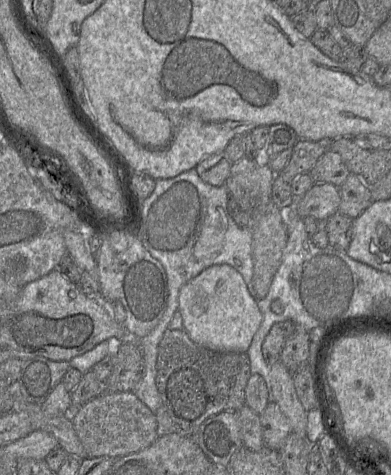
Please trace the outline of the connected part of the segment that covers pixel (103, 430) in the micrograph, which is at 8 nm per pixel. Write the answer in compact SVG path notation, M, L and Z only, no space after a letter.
M106 392L73 411L70 418L87 457L118 459L151 446L160 436L154 413L133 392Z

